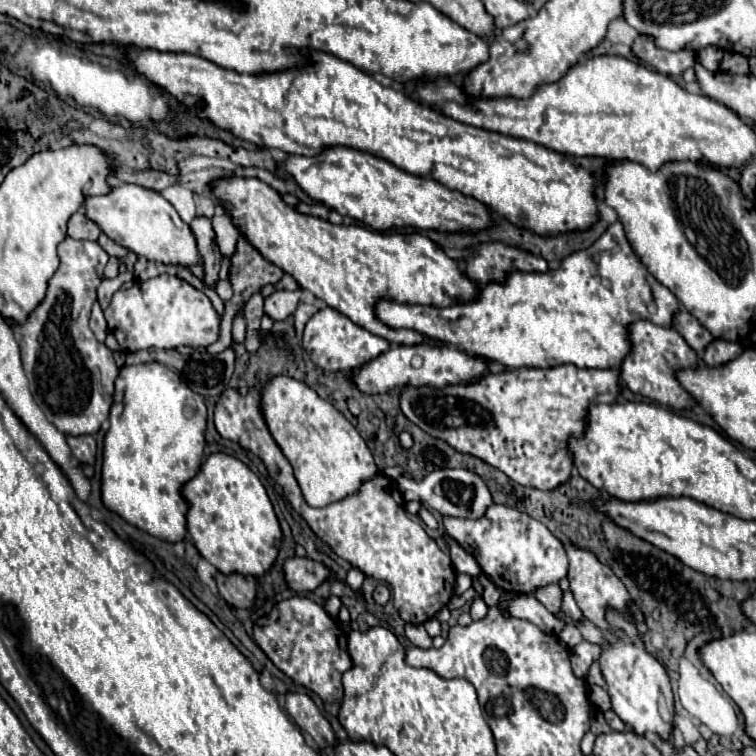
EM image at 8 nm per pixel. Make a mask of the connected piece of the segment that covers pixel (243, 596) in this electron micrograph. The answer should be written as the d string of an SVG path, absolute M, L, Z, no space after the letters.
M217 573L215 581L217 581L219 595L229 605L233 605L233 607L251 607L253 605L255 591L257 591L253 579L239 575L239 573L229 573L229 575Z

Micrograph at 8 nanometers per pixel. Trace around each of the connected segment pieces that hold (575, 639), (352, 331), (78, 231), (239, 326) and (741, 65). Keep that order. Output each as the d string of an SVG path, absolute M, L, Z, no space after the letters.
M565 625L563 627L563 631L559 633L559 639L561 639L561 643L565 645L565 647L575 647L577 643L581 643L581 633L579 633L579 629L575 627L575 625Z
M325 307L325 309L319 309L309 319L305 333L303 333L303 349L307 351L307 355L311 357L311 361L317 367L321 367L325 371L345 371L345 373L349 373L349 371L361 367L361 365L365 365L367 361L375 359L383 351L387 351L389 341L385 341L383 337L373 335L367 329L355 325L349 317L335 311L333 307Z
M77 211L75 215L71 215L71 219L69 219L69 231L67 231L69 237L97 241L99 233L101 233L101 229L85 215L85 211Z
M237 315L233 321L233 343L243 343L243 341L245 341L245 321L241 315Z
M725 51L725 53L723 53L723 59L721 59L721 63L719 63L719 71L737 73L737 75L747 75L747 73L749 73L749 61L747 61L747 57L741 55L741 53Z

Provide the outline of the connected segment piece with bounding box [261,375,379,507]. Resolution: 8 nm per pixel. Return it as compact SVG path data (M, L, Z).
M283 375L273 377L261 391L261 405L269 431L291 463L303 499L311 507L341 501L357 493L365 481L377 477L375 459L357 429L305 383Z

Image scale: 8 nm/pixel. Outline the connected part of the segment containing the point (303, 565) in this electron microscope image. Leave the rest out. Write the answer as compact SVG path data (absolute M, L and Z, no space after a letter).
M289 557L283 561L283 577L291 591L307 593L315 591L323 581L329 581L331 569L309 557Z

